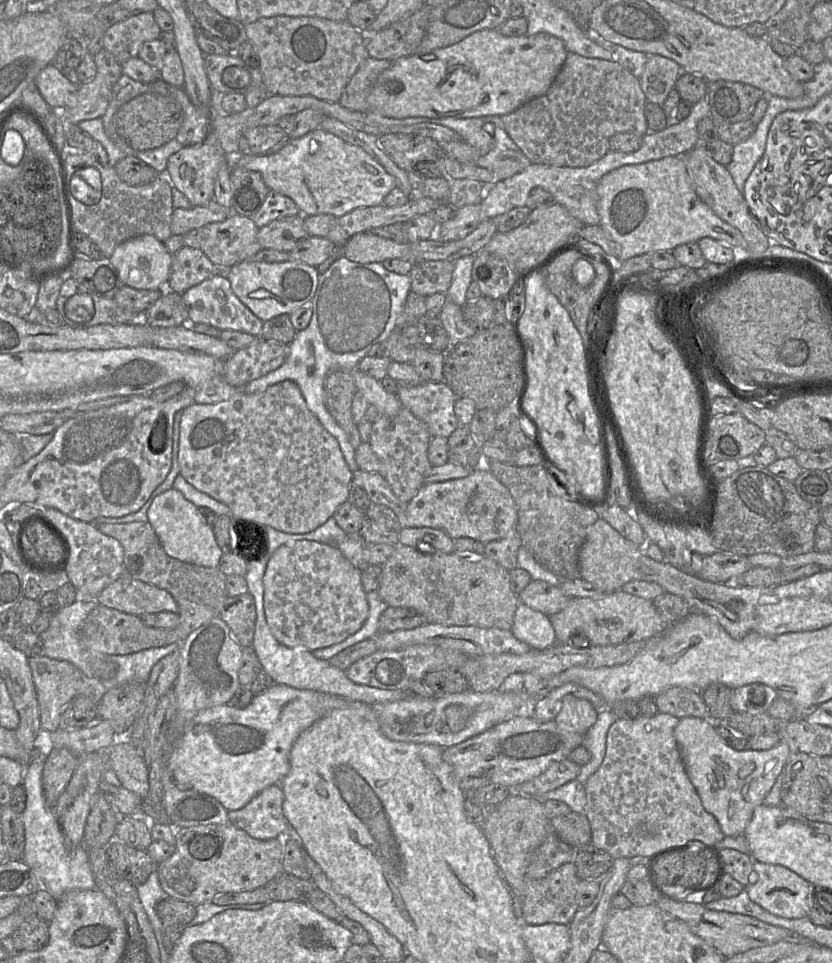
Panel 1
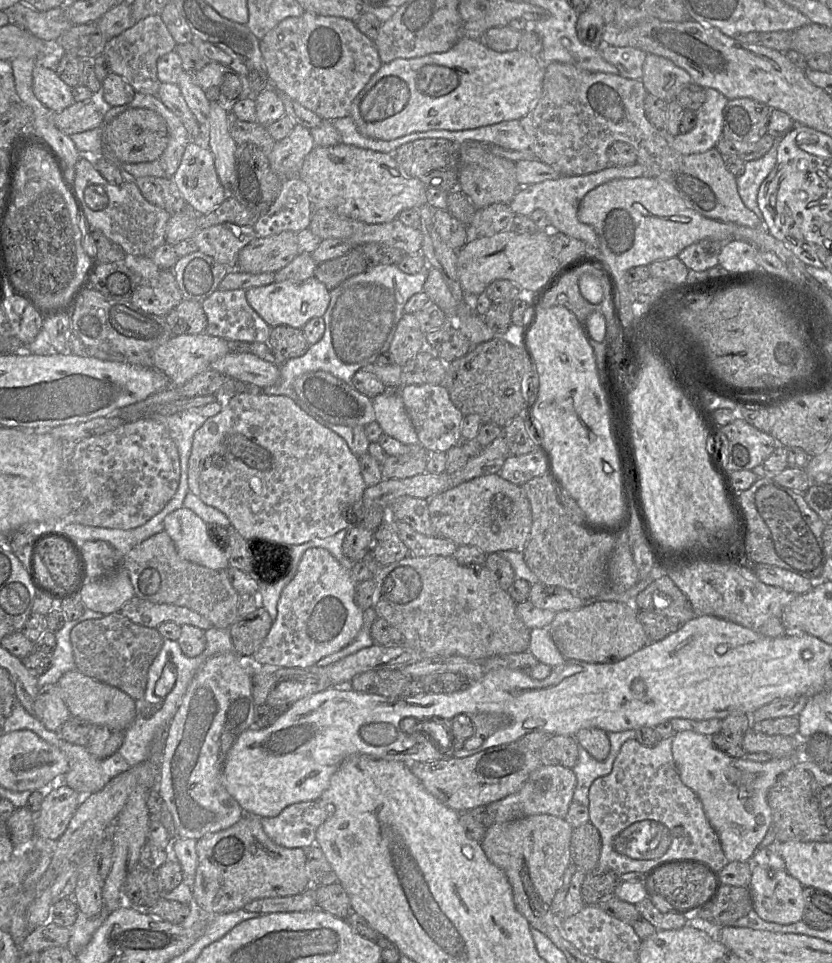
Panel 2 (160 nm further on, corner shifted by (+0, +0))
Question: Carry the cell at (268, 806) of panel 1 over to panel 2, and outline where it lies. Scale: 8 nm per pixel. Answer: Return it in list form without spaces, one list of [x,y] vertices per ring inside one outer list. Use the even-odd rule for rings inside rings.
[[[318,800],[307,801],[289,805],[276,817],[262,817],[261,824],[276,844],[305,849],[315,844],[317,829],[328,816]]]

